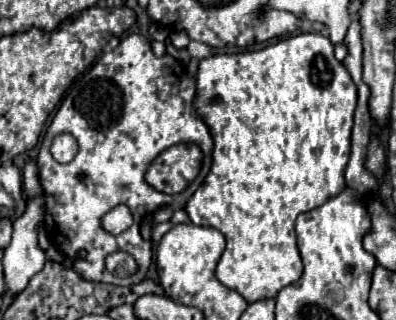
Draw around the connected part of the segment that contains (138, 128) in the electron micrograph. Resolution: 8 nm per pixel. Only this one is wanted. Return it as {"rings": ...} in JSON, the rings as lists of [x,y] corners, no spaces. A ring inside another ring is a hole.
{"rings":[[[131,34],[123,38],[117,48],[105,52],[95,66],[73,82],[43,136],[37,162],[39,180],[47,190],[45,232],[49,240],[57,244],[55,248],[65,248],[63,254],[73,260],[75,272],[79,272],[85,280],[99,280],[115,286],[143,282],[153,256],[153,242],[145,240],[139,232],[143,216],[169,204],[175,208],[185,206],[189,196],[194,194],[209,173],[210,165],[202,165],[196,179],[179,196],[155,192],[155,188],[145,182],[145,172],[155,156],[179,142],[199,144],[201,152],[211,158],[213,138],[193,108],[195,78],[187,74],[169,74],[169,78],[163,78],[165,72],[171,72],[171,66],[173,60],[169,56],[153,56],[151,44],[145,36]],[[63,132],[73,134],[79,144],[79,152],[69,164],[55,162],[49,152],[53,138]],[[117,204],[129,206],[133,224],[119,236],[113,236],[103,230],[101,218]],[[117,248],[123,248],[123,252],[131,254],[139,262],[137,274],[117,278],[105,270],[105,256],[117,252]],[[79,250],[87,250],[87,256],[77,258]]]}

